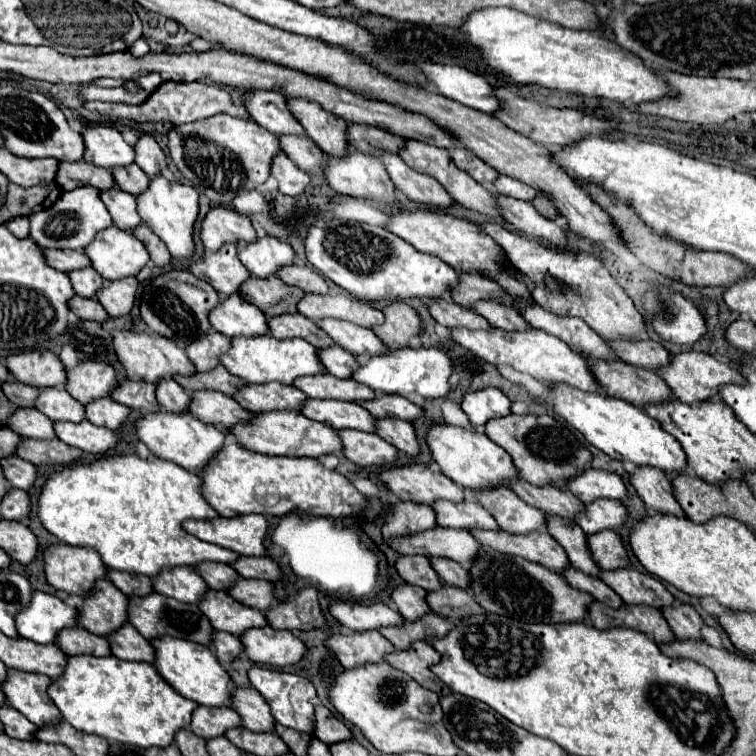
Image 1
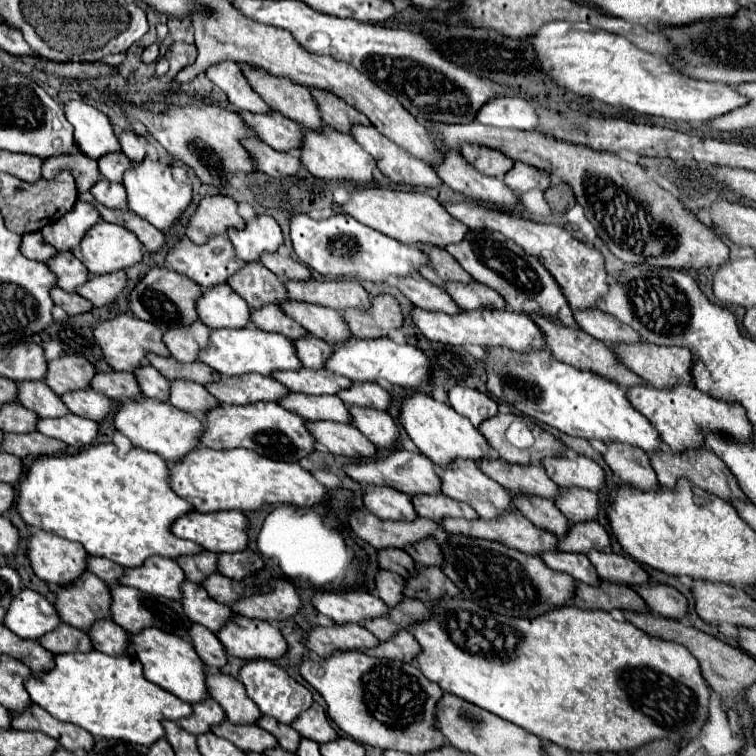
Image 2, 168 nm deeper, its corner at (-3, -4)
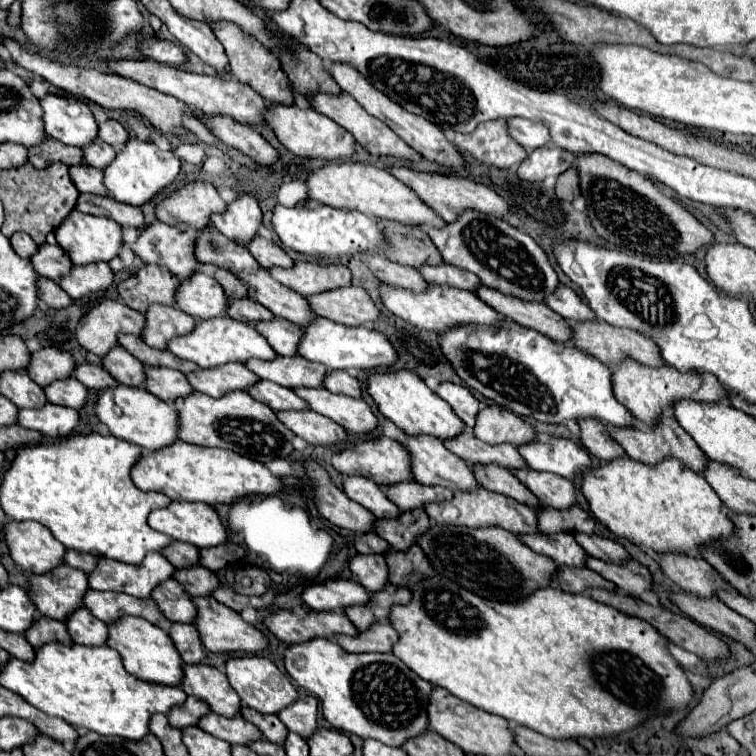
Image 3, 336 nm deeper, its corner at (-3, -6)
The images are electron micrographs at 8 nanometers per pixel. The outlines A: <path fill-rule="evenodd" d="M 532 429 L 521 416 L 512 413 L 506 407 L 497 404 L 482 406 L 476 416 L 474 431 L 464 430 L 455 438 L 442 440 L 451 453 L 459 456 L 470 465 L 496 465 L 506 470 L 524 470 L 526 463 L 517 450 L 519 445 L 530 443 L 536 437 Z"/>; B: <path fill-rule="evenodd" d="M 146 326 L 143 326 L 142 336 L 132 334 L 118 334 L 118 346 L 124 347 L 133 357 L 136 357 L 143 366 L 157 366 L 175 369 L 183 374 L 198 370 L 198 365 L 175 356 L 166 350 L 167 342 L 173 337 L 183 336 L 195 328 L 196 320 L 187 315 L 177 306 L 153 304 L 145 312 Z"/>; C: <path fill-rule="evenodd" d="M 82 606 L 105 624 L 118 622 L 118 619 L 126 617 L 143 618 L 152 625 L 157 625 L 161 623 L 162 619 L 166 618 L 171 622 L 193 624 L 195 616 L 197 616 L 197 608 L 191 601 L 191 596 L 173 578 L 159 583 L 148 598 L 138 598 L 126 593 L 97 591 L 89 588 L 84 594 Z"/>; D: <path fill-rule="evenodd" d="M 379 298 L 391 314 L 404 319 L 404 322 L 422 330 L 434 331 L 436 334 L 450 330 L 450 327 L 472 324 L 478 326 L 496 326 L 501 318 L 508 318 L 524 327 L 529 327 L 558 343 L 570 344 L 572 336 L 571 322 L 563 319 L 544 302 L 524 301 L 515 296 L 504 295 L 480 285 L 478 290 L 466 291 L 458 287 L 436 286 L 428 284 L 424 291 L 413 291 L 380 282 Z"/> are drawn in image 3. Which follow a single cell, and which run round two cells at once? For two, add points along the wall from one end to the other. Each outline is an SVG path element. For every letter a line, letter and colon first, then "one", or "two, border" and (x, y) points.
A: two, border (474, 431), (473, 433), (484, 442), (490, 444), (510, 442), (516, 447)
B: two, border (141, 336), (149, 345), (165, 349)
C: two, border (151, 596), (158, 609), (166, 617)
D: two, border (474, 293), (488, 304), (501, 317)

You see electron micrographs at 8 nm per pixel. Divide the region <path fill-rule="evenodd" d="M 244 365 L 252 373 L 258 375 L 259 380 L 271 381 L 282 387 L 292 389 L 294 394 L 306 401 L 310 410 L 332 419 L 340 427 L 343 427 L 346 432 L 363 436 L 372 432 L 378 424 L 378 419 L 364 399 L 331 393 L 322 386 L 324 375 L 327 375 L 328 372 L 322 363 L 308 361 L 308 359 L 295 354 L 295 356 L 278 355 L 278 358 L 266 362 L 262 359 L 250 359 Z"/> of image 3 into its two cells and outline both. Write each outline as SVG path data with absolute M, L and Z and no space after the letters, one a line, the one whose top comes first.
M299 355L282 356L266 362L262 359L250 359L244 364L247 369L263 379L277 383L285 388L320 388L328 370L322 363L308 361Z
M323 386L295 387L292 391L306 401L310 410L332 419L346 432L363 436L372 432L378 424L370 405L362 398L331 393Z

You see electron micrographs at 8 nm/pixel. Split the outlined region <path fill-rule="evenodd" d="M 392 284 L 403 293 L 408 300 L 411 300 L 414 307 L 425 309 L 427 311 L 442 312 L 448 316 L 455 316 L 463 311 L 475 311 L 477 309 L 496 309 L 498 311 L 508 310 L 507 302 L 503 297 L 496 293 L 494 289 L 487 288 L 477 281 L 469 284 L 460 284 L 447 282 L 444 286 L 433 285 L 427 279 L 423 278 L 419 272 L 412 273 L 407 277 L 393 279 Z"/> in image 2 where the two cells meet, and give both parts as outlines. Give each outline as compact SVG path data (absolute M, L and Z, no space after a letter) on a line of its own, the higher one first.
M419 272L412 273L407 277L393 279L392 284L408 300L411 300L414 307L446 313L448 316L455 316L461 313L459 305L452 301L452 297L445 288L433 285L423 278Z
M477 281L469 284L447 282L443 288L452 297L452 301L455 301L455 304L459 305L463 311L475 311L477 309L508 310L507 302L499 293Z

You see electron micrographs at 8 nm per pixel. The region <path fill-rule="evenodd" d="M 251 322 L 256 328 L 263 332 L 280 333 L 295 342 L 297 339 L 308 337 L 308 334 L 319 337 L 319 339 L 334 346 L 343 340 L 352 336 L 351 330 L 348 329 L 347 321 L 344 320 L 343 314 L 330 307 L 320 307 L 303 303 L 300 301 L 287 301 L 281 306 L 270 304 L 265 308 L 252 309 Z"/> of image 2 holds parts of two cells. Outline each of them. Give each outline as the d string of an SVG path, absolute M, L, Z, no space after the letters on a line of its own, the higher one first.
M287 301L282 303L281 309L292 320L302 325L308 334L334 346L352 336L343 314L330 307L320 307L300 301Z
M270 304L265 308L252 309L251 322L263 332L280 333L293 342L308 337L308 331L285 314L279 305Z

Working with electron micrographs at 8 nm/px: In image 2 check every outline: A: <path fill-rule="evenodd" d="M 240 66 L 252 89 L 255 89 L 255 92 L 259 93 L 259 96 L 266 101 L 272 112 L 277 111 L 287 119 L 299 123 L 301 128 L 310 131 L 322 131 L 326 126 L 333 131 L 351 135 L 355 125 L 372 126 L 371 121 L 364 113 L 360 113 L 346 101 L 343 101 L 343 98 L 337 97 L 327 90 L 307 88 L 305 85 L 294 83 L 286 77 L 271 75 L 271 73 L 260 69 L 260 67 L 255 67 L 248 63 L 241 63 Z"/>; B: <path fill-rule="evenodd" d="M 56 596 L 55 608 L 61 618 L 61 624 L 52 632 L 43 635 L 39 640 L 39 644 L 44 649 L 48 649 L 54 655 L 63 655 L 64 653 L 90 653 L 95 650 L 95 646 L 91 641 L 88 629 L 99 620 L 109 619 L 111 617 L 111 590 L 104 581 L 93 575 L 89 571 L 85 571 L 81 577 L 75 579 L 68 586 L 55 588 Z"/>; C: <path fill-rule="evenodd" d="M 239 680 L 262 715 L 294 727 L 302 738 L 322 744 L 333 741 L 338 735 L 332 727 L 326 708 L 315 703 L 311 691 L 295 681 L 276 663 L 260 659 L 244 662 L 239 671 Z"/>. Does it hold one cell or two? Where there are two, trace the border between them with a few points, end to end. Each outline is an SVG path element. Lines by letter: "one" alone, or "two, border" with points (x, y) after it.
A: two, border (310, 88), (310, 94), (314, 98), (323, 126)
B: two, border (61, 622), (66, 622), (87, 631)
C: two, border (314, 702), (301, 712), (290, 723), (291, 725)

